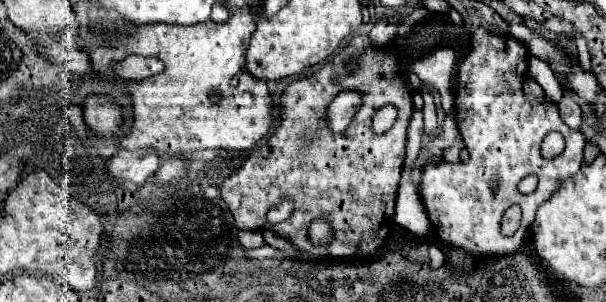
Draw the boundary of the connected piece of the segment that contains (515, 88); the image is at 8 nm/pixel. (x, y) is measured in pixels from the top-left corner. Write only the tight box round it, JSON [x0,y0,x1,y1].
[420,28,586,256]

